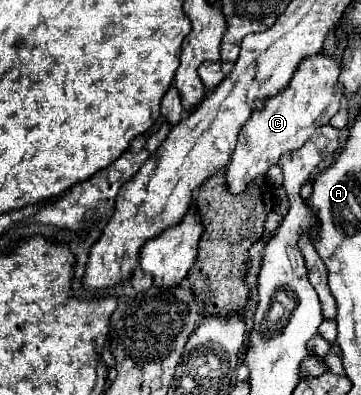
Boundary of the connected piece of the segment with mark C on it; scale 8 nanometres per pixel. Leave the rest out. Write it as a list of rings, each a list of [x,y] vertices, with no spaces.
[[[324,52],[308,56],[306,60],[302,60],[302,64],[298,64],[298,70],[290,78],[290,84],[280,94],[266,98],[262,108],[252,110],[250,120],[238,134],[236,150],[226,168],[228,190],[232,194],[242,194],[246,186],[254,178],[264,176],[284,152],[302,148],[302,144],[314,134],[314,130],[320,124],[326,124],[338,112],[342,104],[340,100],[344,96],[344,86],[338,80],[340,62],[342,60]]]

